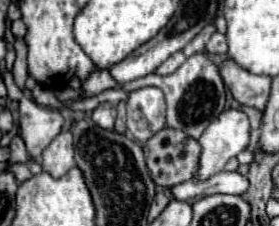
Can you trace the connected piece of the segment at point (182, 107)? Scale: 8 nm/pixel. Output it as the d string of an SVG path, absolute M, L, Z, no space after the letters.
M193 54L189 56L181 68L169 76L157 76L157 74L149 74L145 78L137 78L137 80L131 80L127 84L119 84L111 74L109 70L99 70L99 72L93 72L83 84L83 92L85 96L97 96L101 94L103 90L109 90L109 88L115 88L115 90L125 90L125 92L133 92L133 90L139 90L143 86L157 86L163 90L165 94L165 100L167 100L167 126L169 128L179 128L179 130L185 130L189 136L193 138L199 138L203 134L203 130L209 126L209 122L213 118L217 118L217 114L221 114L221 110L225 108L225 84L223 84L223 78L221 78L221 72L219 72L219 66L209 60L207 54Z

